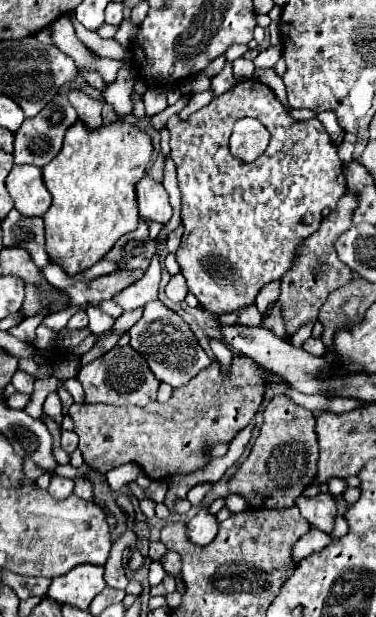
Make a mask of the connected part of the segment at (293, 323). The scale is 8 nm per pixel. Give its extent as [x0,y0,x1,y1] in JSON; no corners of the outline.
[262,190,356,340]

